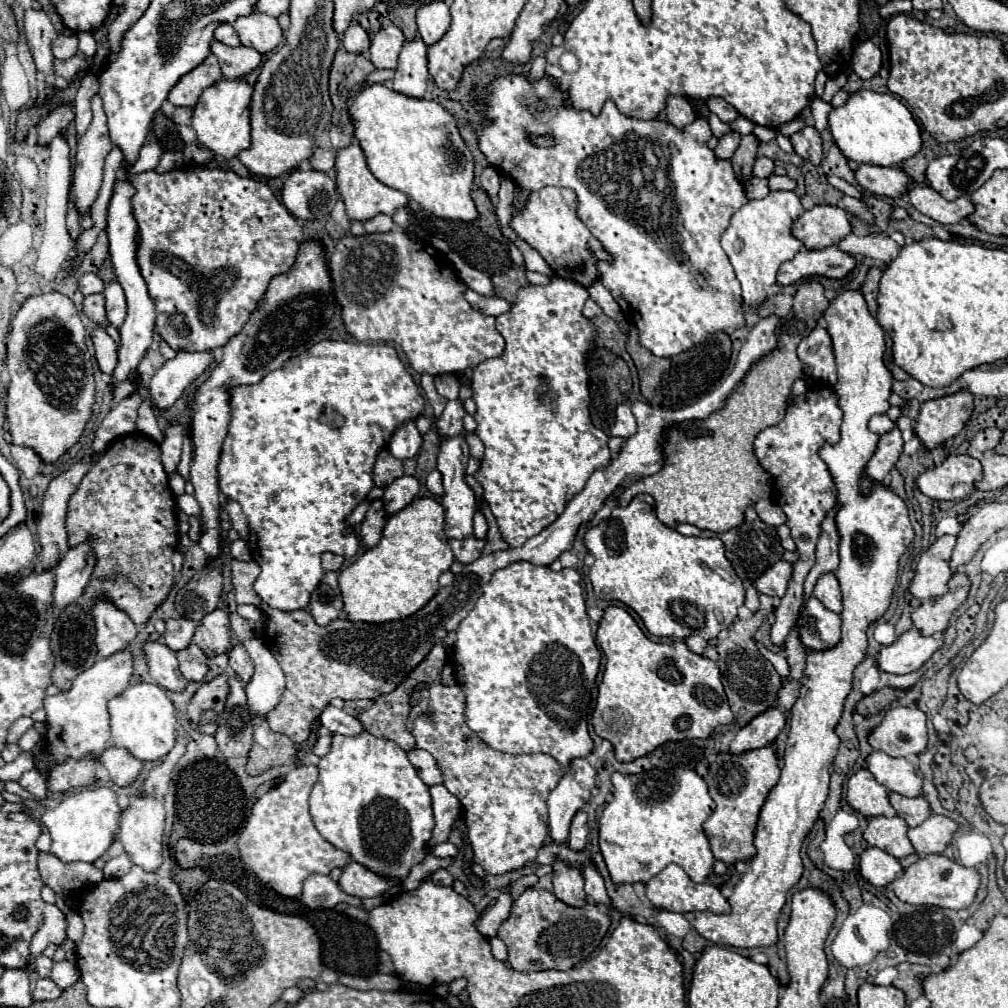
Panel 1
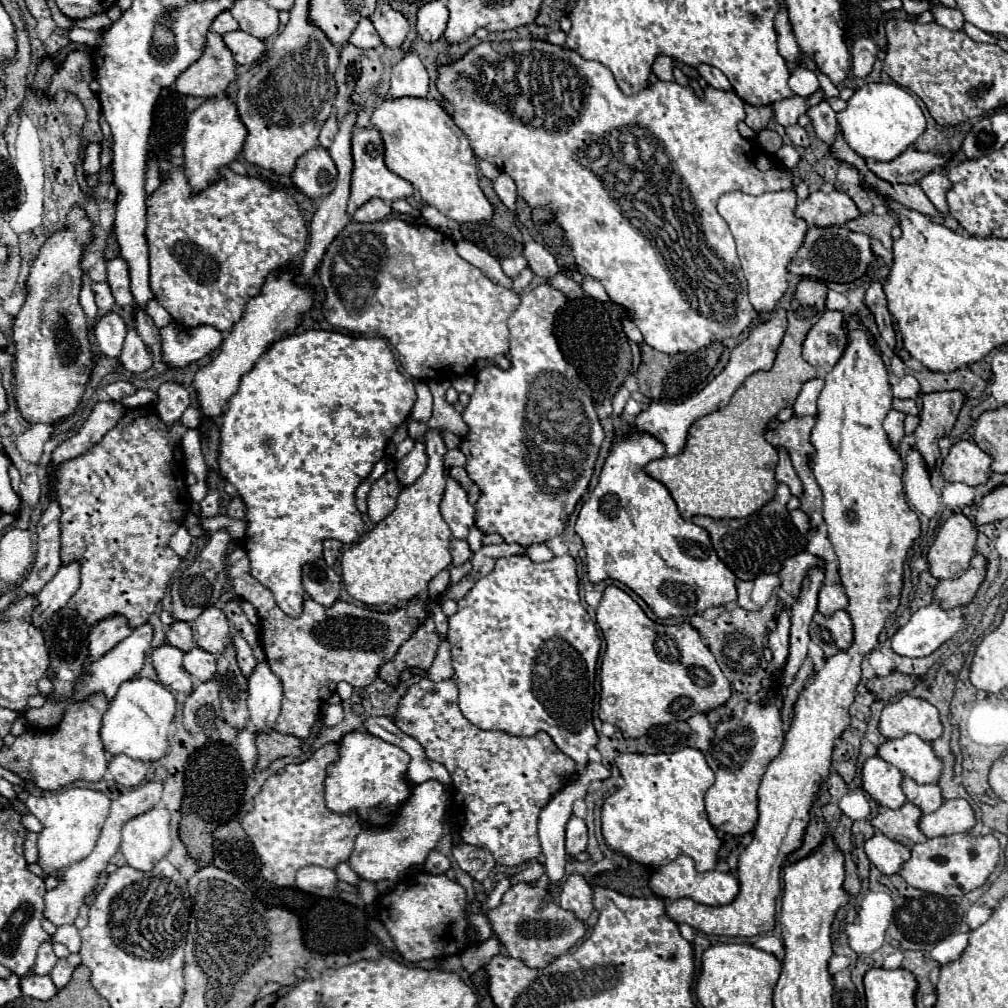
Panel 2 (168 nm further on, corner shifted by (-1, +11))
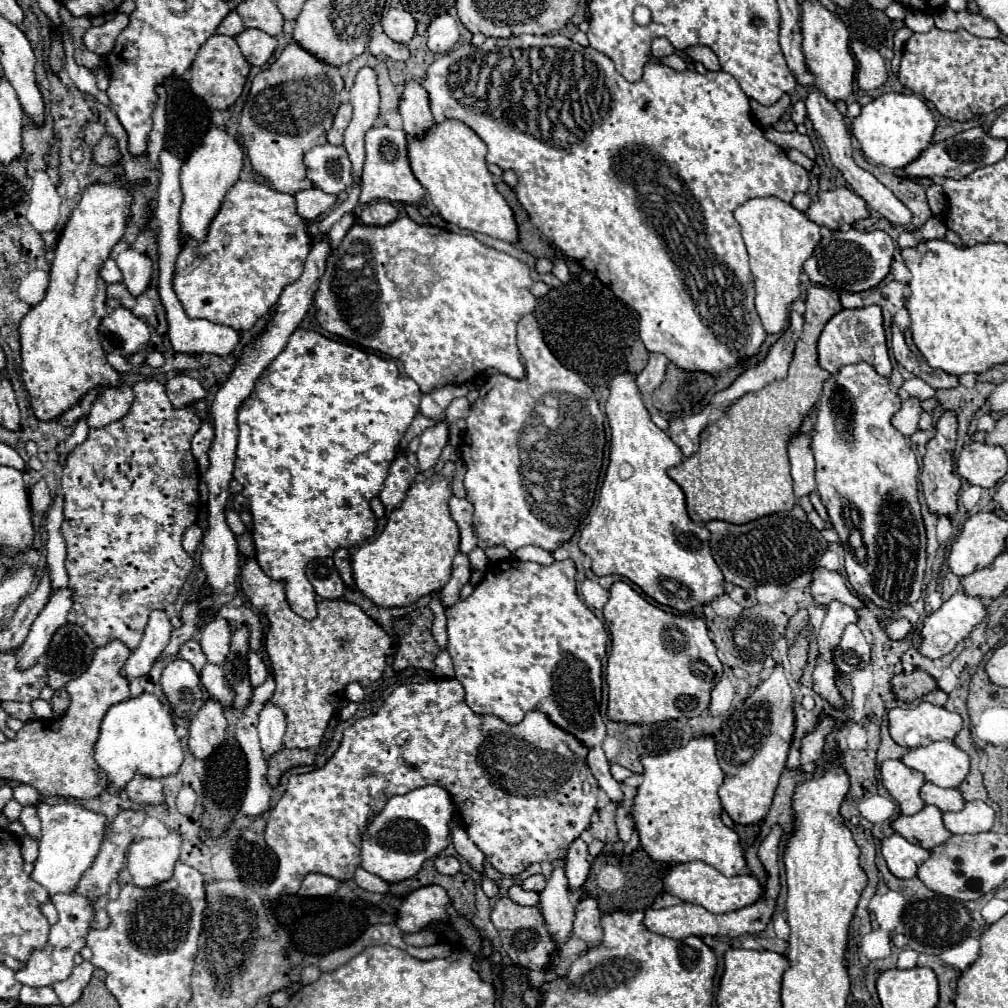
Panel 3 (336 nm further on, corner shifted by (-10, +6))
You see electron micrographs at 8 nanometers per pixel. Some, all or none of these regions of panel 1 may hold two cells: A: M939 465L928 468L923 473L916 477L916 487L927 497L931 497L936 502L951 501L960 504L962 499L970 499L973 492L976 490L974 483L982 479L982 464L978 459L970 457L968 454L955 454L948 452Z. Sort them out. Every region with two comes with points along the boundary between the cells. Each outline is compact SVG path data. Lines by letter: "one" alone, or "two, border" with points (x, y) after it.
A: one

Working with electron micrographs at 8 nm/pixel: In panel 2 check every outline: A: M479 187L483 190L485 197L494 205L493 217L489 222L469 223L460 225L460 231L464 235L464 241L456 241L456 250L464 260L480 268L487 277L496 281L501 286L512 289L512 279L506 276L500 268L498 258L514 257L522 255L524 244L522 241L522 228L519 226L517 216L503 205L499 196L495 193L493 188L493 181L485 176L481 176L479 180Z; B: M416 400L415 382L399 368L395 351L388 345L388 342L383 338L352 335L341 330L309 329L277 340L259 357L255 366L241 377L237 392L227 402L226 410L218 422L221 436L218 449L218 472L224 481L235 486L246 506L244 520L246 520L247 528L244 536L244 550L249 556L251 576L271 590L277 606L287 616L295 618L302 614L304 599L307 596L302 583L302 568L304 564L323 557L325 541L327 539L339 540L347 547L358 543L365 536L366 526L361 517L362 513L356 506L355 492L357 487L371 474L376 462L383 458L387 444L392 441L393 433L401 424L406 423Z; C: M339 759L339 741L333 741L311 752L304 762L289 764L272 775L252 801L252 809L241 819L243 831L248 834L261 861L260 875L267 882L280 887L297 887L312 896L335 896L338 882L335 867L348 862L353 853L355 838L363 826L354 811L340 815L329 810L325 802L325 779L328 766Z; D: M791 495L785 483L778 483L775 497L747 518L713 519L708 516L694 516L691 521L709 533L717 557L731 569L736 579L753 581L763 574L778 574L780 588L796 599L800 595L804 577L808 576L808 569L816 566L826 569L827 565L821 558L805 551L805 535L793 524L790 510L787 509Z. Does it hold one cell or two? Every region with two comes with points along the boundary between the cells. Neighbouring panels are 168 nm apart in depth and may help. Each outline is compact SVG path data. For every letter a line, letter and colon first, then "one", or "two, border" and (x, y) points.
A: two, border (465, 240), (472, 241), (488, 251), (496, 259)
B: one
C: two, border (333, 869), (314, 864), (304, 865), (295, 874), (294, 886)
D: two, border (804, 551), (789, 556), (782, 563), (778, 573)

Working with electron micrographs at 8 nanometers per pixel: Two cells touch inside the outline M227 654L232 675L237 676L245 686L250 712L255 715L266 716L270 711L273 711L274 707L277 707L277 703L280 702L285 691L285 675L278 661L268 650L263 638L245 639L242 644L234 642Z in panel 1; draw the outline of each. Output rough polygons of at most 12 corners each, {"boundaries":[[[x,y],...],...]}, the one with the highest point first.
{"boundaries":[[[263,638],[242,645],[254,664],[247,704],[266,716],[280,702],[285,675]],[[234,642],[227,654],[232,675],[244,685],[254,664],[244,646]]]}

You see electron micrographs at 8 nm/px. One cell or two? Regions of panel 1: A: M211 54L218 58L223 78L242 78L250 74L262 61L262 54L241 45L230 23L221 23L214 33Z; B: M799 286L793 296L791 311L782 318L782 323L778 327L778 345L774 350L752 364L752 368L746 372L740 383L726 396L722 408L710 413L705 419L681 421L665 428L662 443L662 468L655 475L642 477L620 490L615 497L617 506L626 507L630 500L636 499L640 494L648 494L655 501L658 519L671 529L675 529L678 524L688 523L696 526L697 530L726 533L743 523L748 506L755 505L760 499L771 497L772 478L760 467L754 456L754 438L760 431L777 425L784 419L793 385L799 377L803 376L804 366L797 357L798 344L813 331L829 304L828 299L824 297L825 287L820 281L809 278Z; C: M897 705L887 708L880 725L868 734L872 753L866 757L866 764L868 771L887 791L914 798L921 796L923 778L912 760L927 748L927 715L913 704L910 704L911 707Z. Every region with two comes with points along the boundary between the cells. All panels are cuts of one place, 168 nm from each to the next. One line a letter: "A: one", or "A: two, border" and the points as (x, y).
A: two, border (215, 40), (230, 46), (238, 46), (240, 43)
B: one
C: two, border (872, 750), (878, 749), (892, 756), (904, 756), (912, 759)

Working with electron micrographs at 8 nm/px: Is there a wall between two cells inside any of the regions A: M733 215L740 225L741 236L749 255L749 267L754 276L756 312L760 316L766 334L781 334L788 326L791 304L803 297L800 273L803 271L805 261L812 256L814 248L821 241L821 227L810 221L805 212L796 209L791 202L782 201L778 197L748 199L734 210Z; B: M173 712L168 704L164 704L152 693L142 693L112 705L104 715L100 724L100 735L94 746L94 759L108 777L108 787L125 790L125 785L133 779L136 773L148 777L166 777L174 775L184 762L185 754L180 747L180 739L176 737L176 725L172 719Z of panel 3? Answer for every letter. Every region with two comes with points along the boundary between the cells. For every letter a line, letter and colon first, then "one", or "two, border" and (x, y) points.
A: one
B: one

